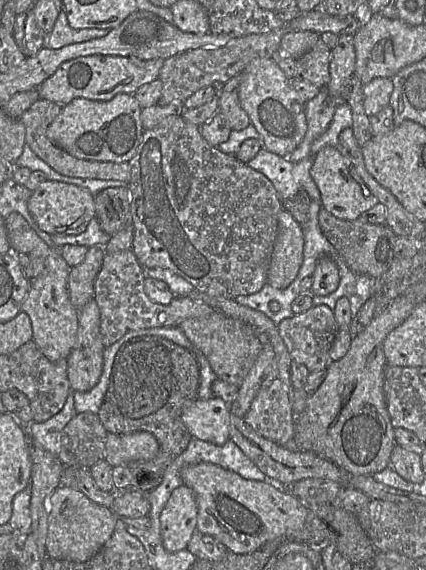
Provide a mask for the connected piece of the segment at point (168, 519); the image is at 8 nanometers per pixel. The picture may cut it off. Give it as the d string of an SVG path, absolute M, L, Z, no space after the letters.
M185 484L175 488L160 514L164 548L168 552L186 549L197 531L198 506L195 493Z

